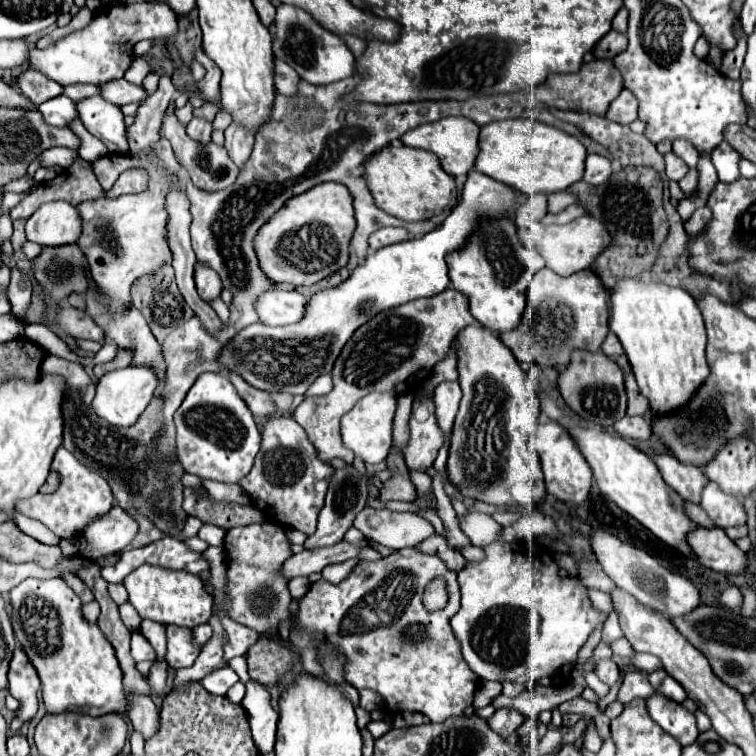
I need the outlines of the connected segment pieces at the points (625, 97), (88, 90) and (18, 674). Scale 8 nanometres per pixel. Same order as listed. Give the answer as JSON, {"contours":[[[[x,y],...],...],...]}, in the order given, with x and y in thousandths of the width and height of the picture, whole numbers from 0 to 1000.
{"contours":[[[[823,120],[807,136],[802,155],[820,163],[820,165],[833,165],[841,157],[841,147],[844,147],[844,131],[839,131],[839,126],[833,120]]],[[[123,111],[90,112],[85,115],[85,126],[102,136],[112,130],[132,126],[132,115]]],[[[21,858],[19,869],[13,874],[13,888],[11,888],[11,914],[19,925],[26,927],[26,938],[21,940],[21,948],[13,956],[16,967],[24,967],[32,956],[37,956],[48,946],[50,911],[53,911],[53,898],[45,890],[42,877],[32,866],[32,861]]]]}

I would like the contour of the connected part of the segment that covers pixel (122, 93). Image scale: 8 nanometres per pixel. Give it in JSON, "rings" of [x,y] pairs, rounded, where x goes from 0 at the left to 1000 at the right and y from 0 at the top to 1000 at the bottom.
{"rings":[[[153,104],[153,107],[138,110],[132,115],[135,115],[135,128],[143,131],[146,136],[153,136],[156,142],[169,139],[169,136],[183,136],[185,139],[188,134],[196,131],[188,112],[177,112],[167,104]]]}

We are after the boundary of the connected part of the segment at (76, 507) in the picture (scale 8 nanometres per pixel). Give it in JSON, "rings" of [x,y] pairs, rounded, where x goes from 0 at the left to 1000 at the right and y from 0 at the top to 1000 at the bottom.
{"rings":[[[77,591],[71,610],[69,610],[69,620],[77,623],[82,631],[79,644],[66,655],[50,652],[48,660],[40,657],[40,660],[24,663],[26,679],[58,692],[74,710],[82,713],[82,710],[103,708],[114,697],[116,689],[124,689],[127,684],[146,676],[151,665],[151,655],[146,649],[143,636],[135,628],[127,628],[124,623],[119,623],[114,615],[108,615],[93,597],[87,597],[85,591]]]}

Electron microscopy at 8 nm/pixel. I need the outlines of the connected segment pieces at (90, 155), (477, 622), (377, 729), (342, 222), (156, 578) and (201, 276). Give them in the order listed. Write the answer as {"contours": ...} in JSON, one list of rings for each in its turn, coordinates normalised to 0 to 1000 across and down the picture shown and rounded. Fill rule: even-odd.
{"contours":[[[[101,157],[101,160],[93,165],[93,171],[95,171],[107,185],[103,205],[108,210],[123,216],[143,204],[140,193],[108,168],[108,160],[106,160],[106,157]]],[[[664,718],[643,721],[640,731],[640,742],[619,747],[606,758],[611,803],[595,819],[595,827],[611,851],[611,866],[622,885],[640,901],[677,901],[696,909],[712,906],[717,893],[730,896],[738,888],[749,888],[749,896],[754,896],[767,858],[778,848],[786,829],[802,821],[802,813],[780,800],[775,776],[765,766],[741,766],[738,747],[733,745],[730,734],[717,731],[717,750],[712,750],[696,731],[688,731],[683,726],[683,739],[680,745],[675,745],[675,734],[669,737]]],[[[489,954],[489,956],[487,956],[487,967],[492,970],[495,978],[505,975],[505,972],[513,970],[519,962],[521,962],[521,959],[519,959],[519,956],[511,956],[511,954]]],[[[426,242],[378,266],[373,279],[347,298],[336,316],[336,329],[347,358],[362,374],[415,377],[450,358],[460,348],[460,324],[471,303],[466,255],[452,242]]],[[[185,747],[164,766],[164,774],[167,779],[172,774],[172,798],[185,811],[188,819],[257,832],[259,827],[272,824],[280,816],[283,792],[272,784],[270,771],[262,761],[246,755],[228,755],[209,747]]],[[[265,348],[259,351],[259,361],[257,361],[257,369],[259,369],[259,382],[262,382],[262,390],[278,401],[283,398],[286,393],[291,393],[294,388],[294,372],[288,369],[288,361],[278,358],[275,353],[267,353]]]]}

